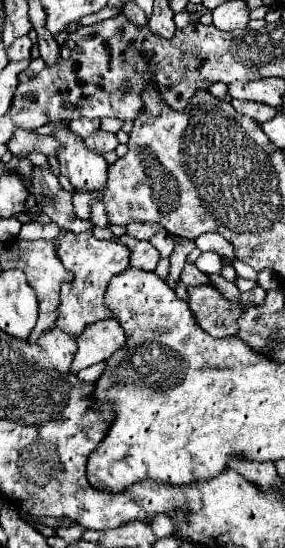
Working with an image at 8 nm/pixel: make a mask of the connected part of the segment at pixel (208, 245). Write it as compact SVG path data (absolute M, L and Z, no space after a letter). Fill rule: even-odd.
M203 233L201 237L195 239L195 243L197 243L197 247L199 247L201 251L215 251L215 253L219 253L221 257L229 257L229 259L235 257L231 243L229 243L223 235L219 235L219 233Z

